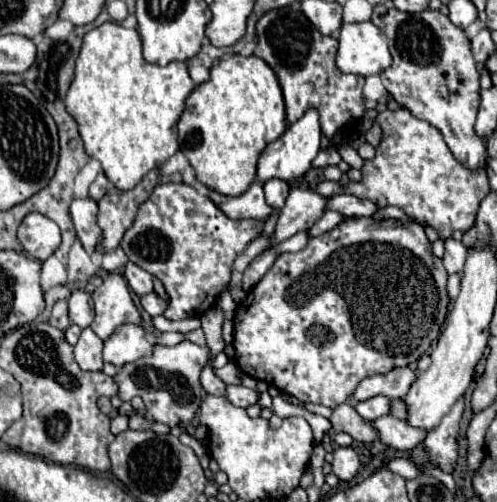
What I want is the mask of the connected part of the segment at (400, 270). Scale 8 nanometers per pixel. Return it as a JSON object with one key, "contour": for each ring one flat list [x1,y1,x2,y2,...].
{"contour":[[348,218,346,222,328,230,326,234,310,238,304,250,280,254,276,258,274,266,266,272,266,276,252,288,252,292,248,292,244,304,238,304,238,314,234,318,236,364,244,374,248,374,256,380,264,380,264,382,276,386,278,390,300,398,302,402,324,404,324,406,336,408,338,404,346,402,348,396,352,396,356,384,360,380,364,380,366,376,386,374,388,370,392,370,396,366,408,366,408,364,416,362,430,348,430,344,438,338,438,332,446,318,446,308,448,308,448,300,450,300,448,292,446,292,446,280,448,280,448,272,442,266,442,260,432,254,430,242,428,242,426,234,422,232,422,226,418,226,418,224,402,226,398,220,374,222,372,218]]}

